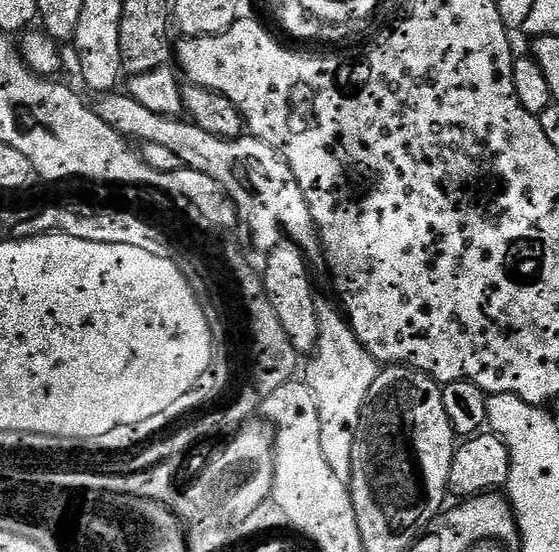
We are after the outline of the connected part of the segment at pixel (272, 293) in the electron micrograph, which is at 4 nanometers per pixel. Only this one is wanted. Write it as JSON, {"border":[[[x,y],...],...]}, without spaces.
{"border":[[[280,241],[265,256],[266,268],[261,268],[262,284],[266,290],[268,301],[272,301],[272,309],[276,309],[276,318],[284,325],[284,333],[288,333],[288,341],[297,349],[299,356],[311,354],[320,337],[319,322],[316,321],[316,305],[314,283],[310,280],[310,267],[306,264],[307,256],[302,249],[289,241]]]}

